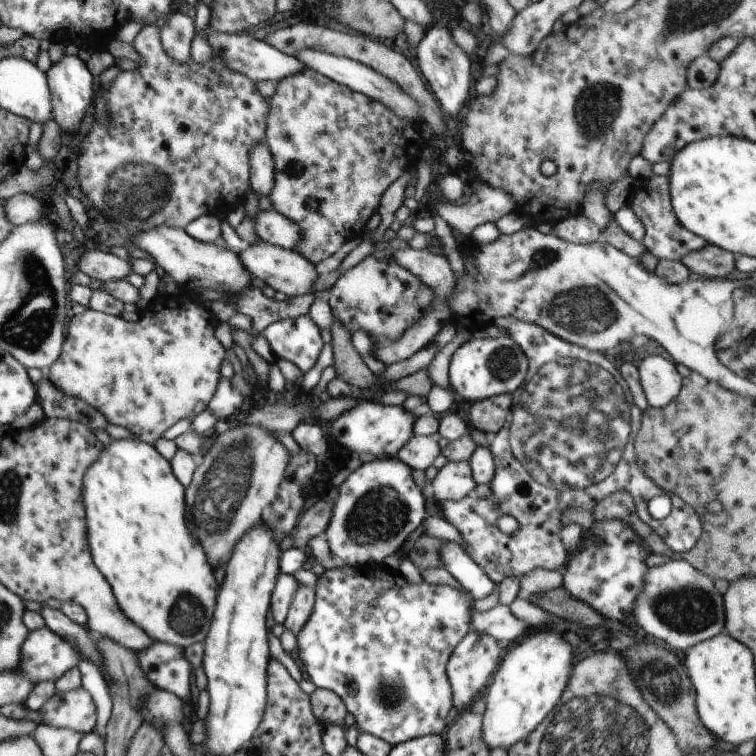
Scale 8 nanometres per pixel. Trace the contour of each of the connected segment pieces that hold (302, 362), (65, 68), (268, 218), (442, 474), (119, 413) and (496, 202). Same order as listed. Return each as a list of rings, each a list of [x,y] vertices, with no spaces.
[[[310,315],[269,324],[263,334],[277,359],[290,360],[304,374],[318,362],[324,343],[320,328]]]
[[[64,54],[56,64],[52,64],[47,71],[48,86],[51,92],[53,119],[62,132],[76,134],[84,124],[84,116],[88,106],[94,101],[94,75],[90,73],[86,62],[78,55]]]
[[[275,210],[258,212],[254,224],[256,234],[268,244],[295,251],[302,240],[302,230],[298,224]]]
[[[447,461],[431,480],[431,500],[442,503],[462,500],[473,494],[476,486],[468,461]]]
[[[196,299],[168,308],[160,301],[141,313],[136,322],[87,308],[70,319],[69,334],[61,358],[49,368],[50,382],[68,396],[80,398],[106,416],[110,424],[128,428],[137,440],[154,445],[162,434],[182,418],[194,419],[214,398],[220,364],[227,352],[214,336],[217,311]]]
[[[480,178],[472,180],[473,191],[466,203],[452,205],[444,201],[430,199],[427,195],[425,202],[435,205],[438,215],[448,226],[461,235],[469,238],[474,229],[486,222],[495,223],[505,214],[514,210],[514,198],[504,190],[492,188]]]

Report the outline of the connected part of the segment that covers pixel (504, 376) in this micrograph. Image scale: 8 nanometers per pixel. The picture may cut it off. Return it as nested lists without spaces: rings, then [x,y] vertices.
[[[511,337],[471,338],[451,356],[450,386],[462,401],[476,403],[493,396],[513,393],[526,378],[529,362],[526,354]]]

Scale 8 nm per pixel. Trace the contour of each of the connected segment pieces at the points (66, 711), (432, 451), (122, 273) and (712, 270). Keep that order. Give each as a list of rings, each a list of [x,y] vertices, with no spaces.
[[[86,688],[55,692],[40,708],[42,724],[89,733],[97,726],[97,705]]]
[[[439,433],[432,434],[432,436],[414,435],[406,442],[406,446],[398,452],[396,457],[412,469],[425,471],[441,454],[438,445],[440,438]]]
[[[85,247],[79,258],[78,270],[101,282],[122,280],[132,273],[130,264],[113,253]]]
[[[707,244],[702,250],[686,254],[681,259],[690,272],[706,278],[723,278],[734,272],[736,255],[716,245]]]

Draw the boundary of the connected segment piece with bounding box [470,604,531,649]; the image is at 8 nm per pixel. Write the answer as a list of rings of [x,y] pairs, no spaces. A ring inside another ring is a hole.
[[[497,604],[487,612],[479,612],[473,608],[470,626],[478,634],[488,634],[501,648],[516,642],[522,634],[531,631],[524,621],[516,618],[509,606]]]

